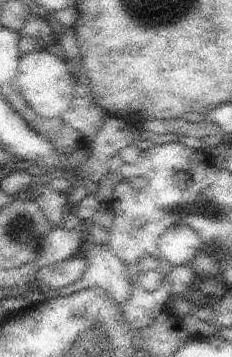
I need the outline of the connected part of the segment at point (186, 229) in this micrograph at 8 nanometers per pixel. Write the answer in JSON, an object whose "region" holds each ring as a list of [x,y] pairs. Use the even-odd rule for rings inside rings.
{"region":[[[186,224],[168,228],[158,242],[160,254],[166,258],[166,262],[172,264],[172,268],[180,264],[190,266],[190,262],[200,252],[200,246],[202,246],[202,238],[198,230],[192,230],[192,226]]]}

